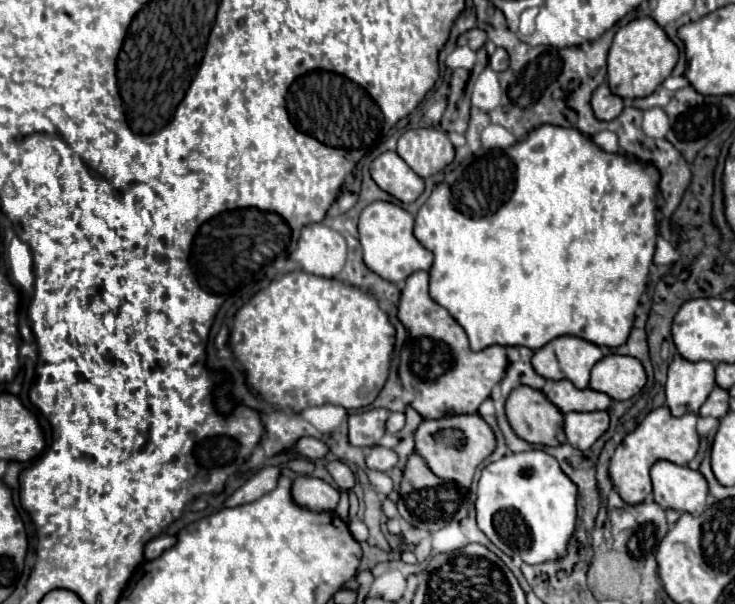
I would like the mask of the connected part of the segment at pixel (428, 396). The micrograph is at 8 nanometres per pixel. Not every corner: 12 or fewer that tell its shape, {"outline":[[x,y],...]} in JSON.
{"outline":[[406,278],[398,376],[422,418],[476,414],[504,346],[472,352],[462,326]]}

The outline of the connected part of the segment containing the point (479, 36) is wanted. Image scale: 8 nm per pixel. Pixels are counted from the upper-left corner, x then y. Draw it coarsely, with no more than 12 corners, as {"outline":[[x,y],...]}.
{"outline":[[472,28],[458,38],[458,46],[478,50],[486,34]]}

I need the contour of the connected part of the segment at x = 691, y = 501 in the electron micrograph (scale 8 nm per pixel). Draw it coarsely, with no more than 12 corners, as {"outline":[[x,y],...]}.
{"outline":[[672,462],[650,470],[654,502],[700,516],[708,484]]}

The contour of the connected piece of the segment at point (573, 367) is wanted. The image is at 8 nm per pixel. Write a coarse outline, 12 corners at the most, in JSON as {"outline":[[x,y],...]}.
{"outline":[[560,336],[532,356],[548,380],[586,388],[604,352]]}

